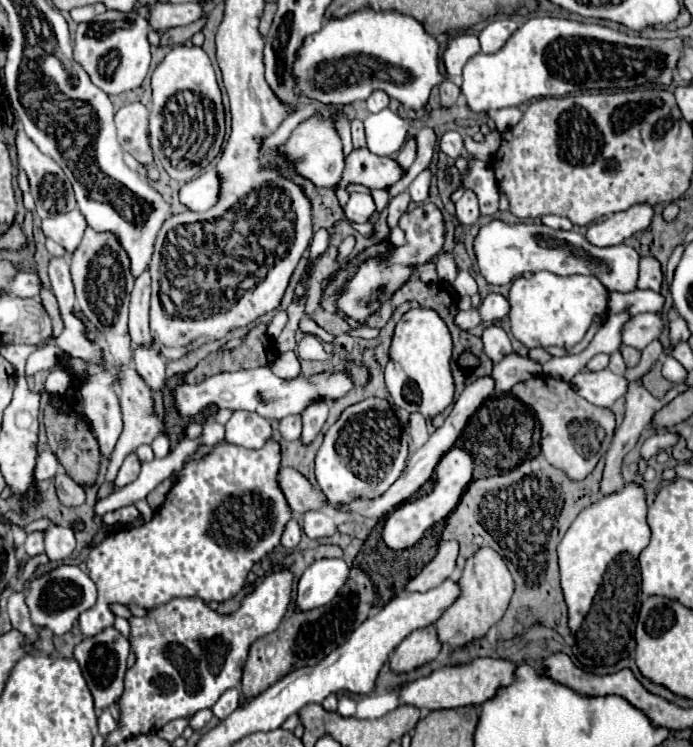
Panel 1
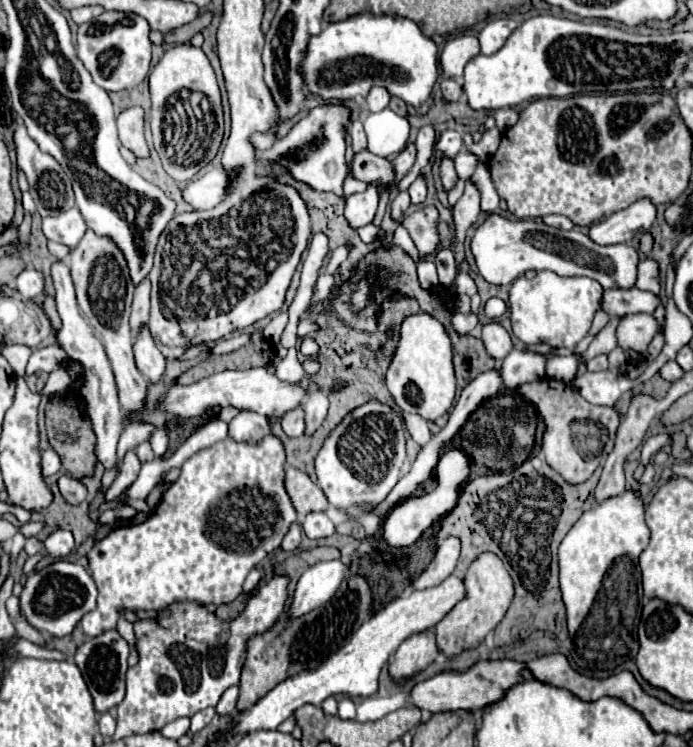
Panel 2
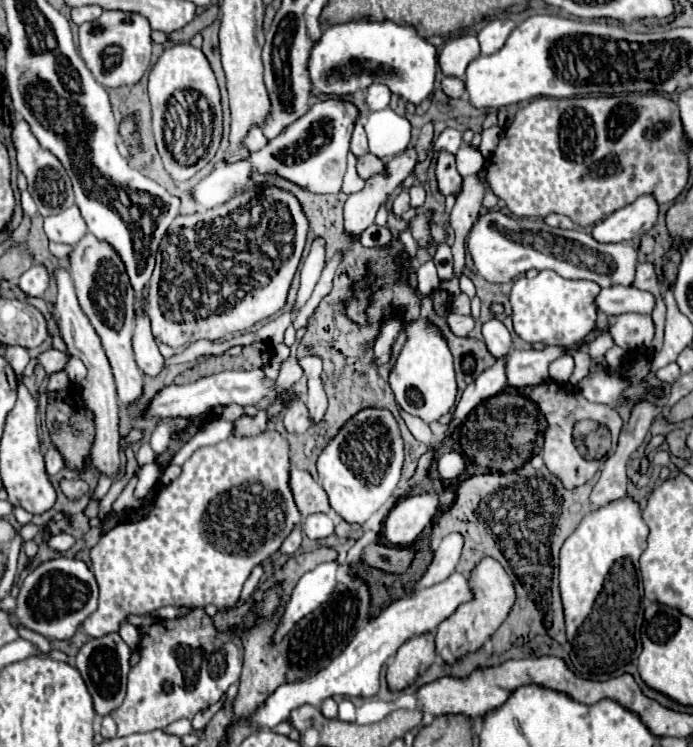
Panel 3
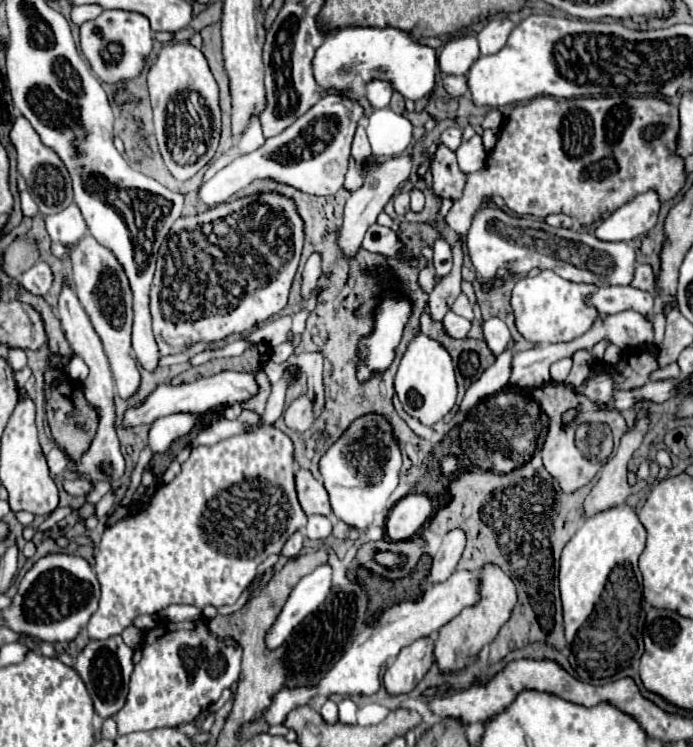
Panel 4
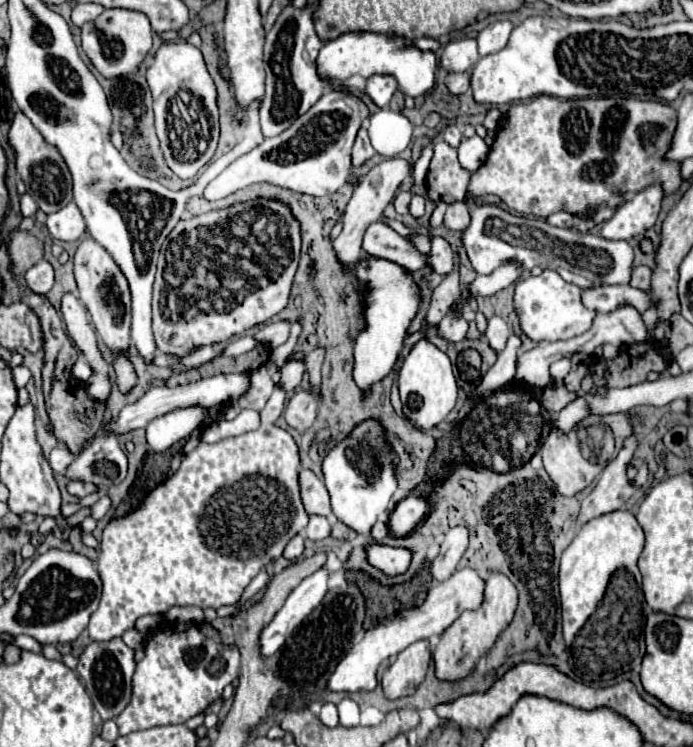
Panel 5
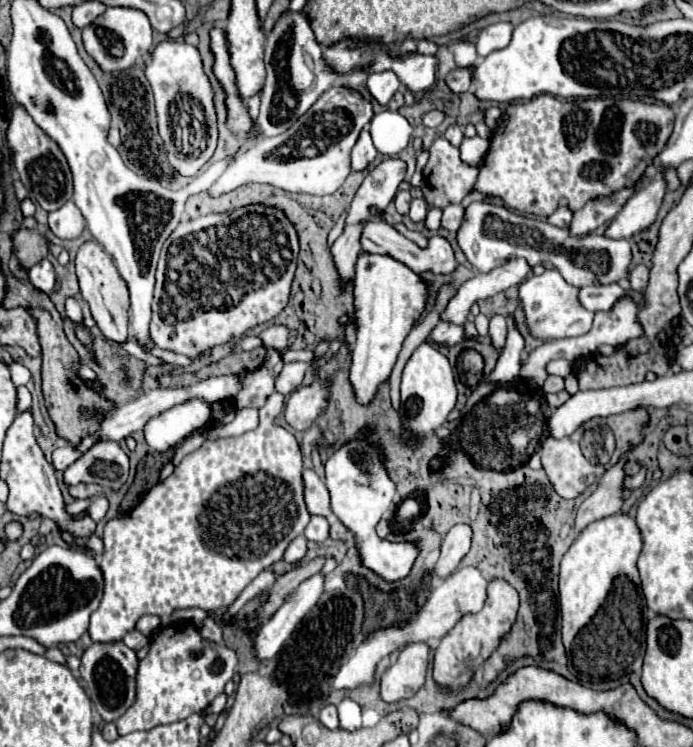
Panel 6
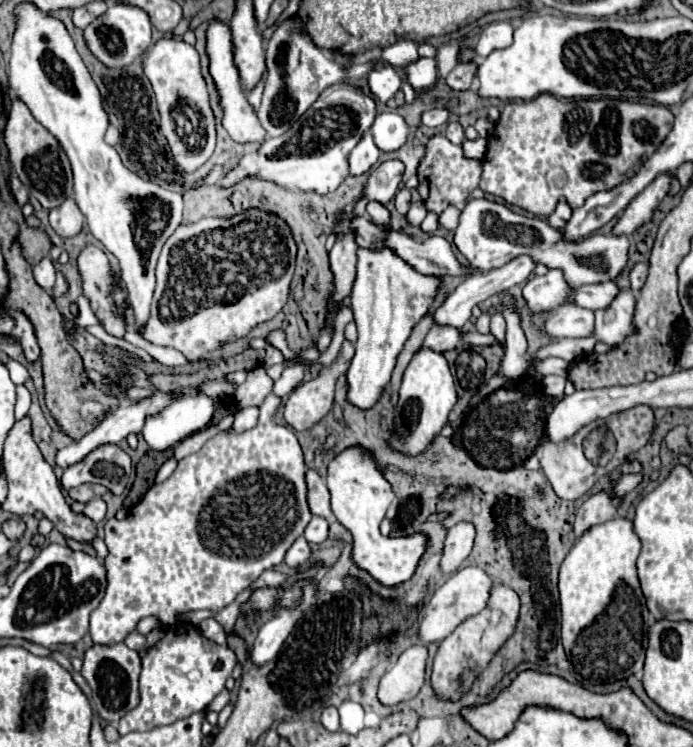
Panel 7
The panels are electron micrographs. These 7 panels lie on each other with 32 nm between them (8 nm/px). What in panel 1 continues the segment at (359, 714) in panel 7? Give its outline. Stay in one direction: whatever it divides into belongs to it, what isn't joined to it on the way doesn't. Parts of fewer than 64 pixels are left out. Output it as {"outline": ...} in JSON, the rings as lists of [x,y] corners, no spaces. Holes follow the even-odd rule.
{"outline":[[[348,694],[340,696],[338,698],[338,712],[342,716],[354,716],[356,714],[356,700],[352,696],[348,696]]]}

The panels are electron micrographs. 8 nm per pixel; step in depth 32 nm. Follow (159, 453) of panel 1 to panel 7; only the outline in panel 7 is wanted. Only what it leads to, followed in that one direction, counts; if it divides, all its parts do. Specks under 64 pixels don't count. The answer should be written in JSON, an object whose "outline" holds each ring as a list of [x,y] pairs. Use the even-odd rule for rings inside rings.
{"outline":[[[188,396],[160,414],[146,418],[142,436],[152,450],[166,450],[190,434],[206,428],[212,420],[216,400],[208,396]]]}

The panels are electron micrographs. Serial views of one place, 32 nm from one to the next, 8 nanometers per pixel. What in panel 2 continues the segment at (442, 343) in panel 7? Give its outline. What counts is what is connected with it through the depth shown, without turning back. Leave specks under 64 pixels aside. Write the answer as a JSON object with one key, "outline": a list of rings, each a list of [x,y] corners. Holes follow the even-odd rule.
{"outline":[[[456,312],[454,316],[452,316],[452,324],[454,324],[454,328],[458,330],[458,334],[468,334],[476,324],[478,324],[478,314],[474,314],[474,312],[468,312],[468,314],[462,314],[462,312]]]}

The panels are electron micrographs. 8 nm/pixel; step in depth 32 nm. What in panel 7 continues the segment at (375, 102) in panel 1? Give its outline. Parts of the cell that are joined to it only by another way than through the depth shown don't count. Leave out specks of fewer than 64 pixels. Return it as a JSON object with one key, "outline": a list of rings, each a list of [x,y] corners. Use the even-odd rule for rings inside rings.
{"outline":[[[380,68],[380,70],[372,70],[368,74],[370,92],[384,104],[398,92],[400,84],[402,84],[402,80],[394,68]]]}

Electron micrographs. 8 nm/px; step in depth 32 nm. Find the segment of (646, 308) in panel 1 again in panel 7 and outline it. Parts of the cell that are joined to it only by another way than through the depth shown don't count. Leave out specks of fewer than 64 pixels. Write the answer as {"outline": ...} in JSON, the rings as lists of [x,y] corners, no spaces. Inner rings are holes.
{"outline":[[[606,282],[606,284],[588,284],[588,286],[580,286],[576,290],[574,300],[588,310],[604,310],[606,306],[610,306],[610,302],[616,298],[618,294],[618,286],[616,282]]]}

